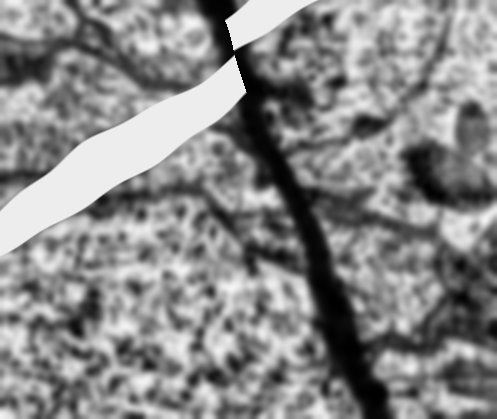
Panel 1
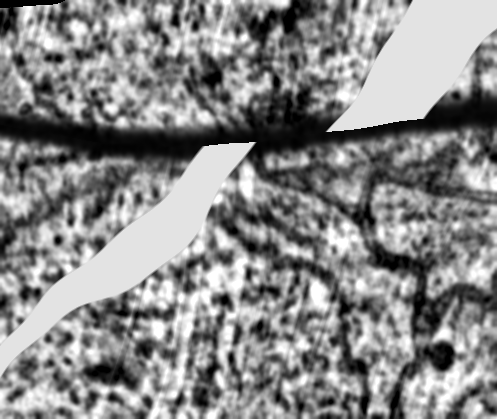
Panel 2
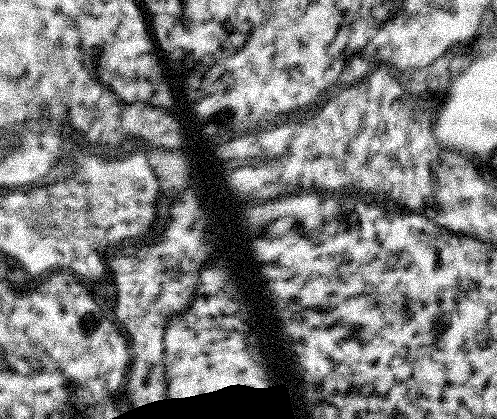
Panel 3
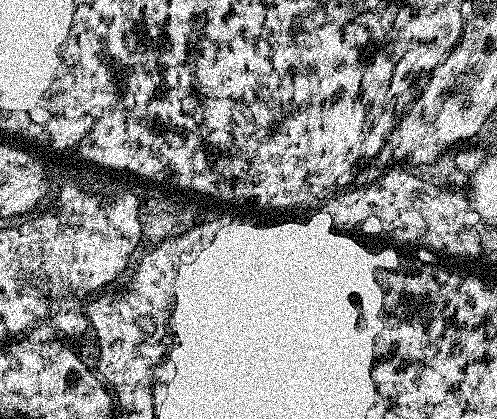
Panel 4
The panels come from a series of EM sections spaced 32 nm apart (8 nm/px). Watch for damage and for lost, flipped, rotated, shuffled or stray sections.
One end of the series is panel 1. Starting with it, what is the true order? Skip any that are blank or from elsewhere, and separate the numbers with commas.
1, 2, 3, 4

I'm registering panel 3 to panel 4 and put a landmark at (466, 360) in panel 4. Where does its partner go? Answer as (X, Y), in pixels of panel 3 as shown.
(420, 327)

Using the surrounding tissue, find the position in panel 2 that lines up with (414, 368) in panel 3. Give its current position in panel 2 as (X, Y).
(46, 396)

